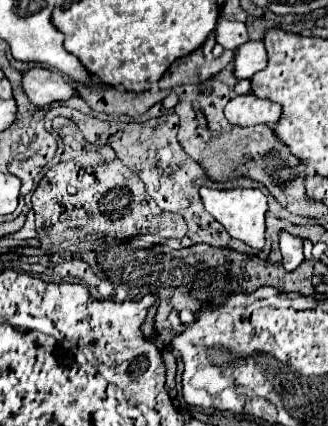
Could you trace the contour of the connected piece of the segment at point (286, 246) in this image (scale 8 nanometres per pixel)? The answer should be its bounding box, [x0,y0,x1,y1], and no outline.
[279,232,305,272]

